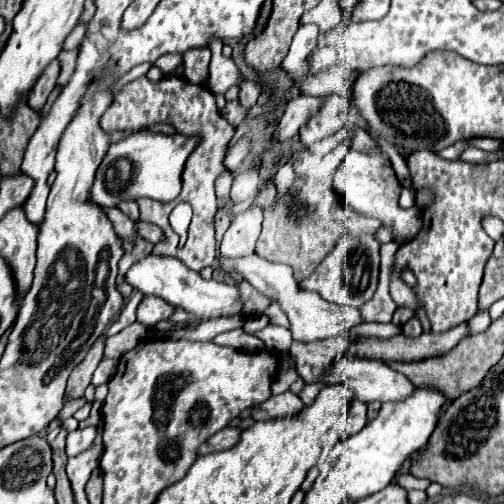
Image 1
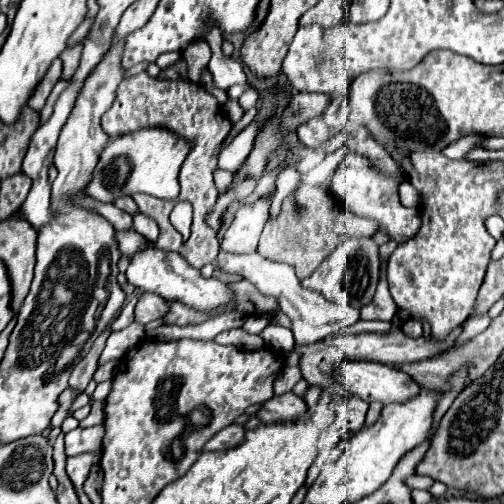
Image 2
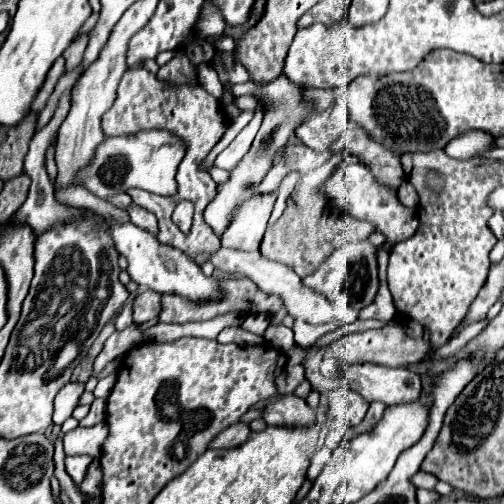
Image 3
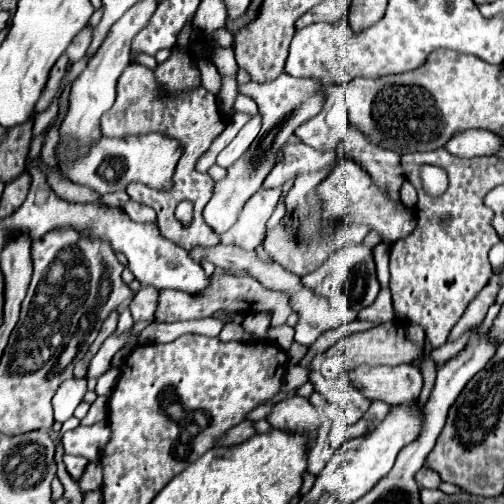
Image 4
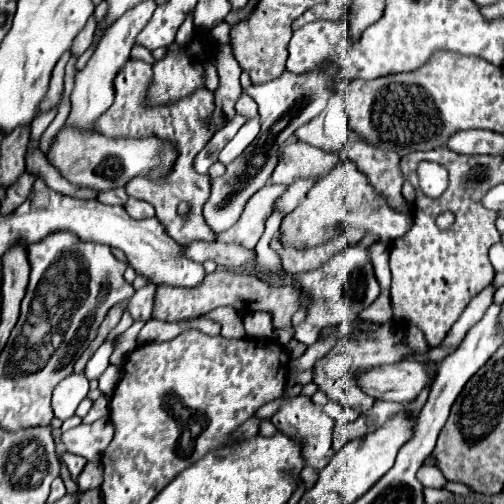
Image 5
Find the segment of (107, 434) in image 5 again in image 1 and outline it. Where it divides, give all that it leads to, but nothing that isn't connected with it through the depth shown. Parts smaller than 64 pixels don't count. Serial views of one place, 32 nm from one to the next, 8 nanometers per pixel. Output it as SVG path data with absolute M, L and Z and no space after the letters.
M88 426L88 428L78 428L74 432L68 434L68 440L66 440L66 454L68 456L76 456L84 450L88 450L92 446L96 438L96 426Z

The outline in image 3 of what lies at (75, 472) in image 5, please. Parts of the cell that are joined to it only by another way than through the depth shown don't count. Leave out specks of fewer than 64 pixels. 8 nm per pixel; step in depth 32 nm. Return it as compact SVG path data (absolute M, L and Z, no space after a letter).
M68 456L66 458L66 472L72 476L74 484L78 486L82 484L90 464L92 464L92 456Z

